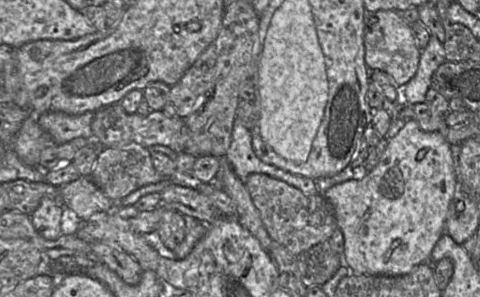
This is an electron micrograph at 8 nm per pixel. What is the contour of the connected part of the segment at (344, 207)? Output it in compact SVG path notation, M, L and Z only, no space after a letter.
M404 120L404 126L399 132L388 141L387 147L383 152L378 164L374 169L368 172L361 179L351 179L339 184L336 184L327 189L323 196L332 206L337 227L342 231L344 238L343 256L348 266L353 270L355 275L385 275L399 276L408 274L414 267L421 263L430 261L432 250L445 231L445 221L451 200L454 198L457 190L457 179L454 169L454 160L451 150L451 144L439 131L426 132L423 131L418 123L414 120Z

